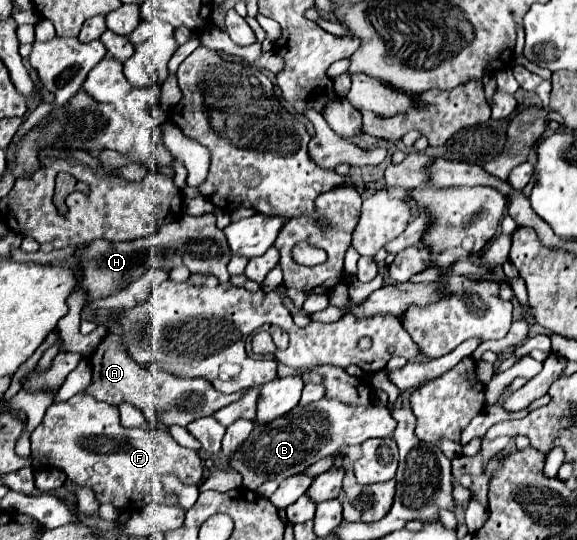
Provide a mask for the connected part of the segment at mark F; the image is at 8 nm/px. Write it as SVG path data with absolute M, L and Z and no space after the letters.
M75 394L65 402L55 402L47 408L43 422L31 432L31 454L35 458L35 468L39 466L55 466L67 474L73 482L81 486L91 486L101 504L113 504L119 512L133 512L133 506L139 508L139 502L147 502L149 498L161 500L163 504L175 504L177 498L163 490L161 478L165 474L177 476L183 484L199 484L203 476L203 466L197 450L185 448L173 440L167 430L151 430L151 428L125 428L119 422L119 410L107 402L99 402L89 394Z

